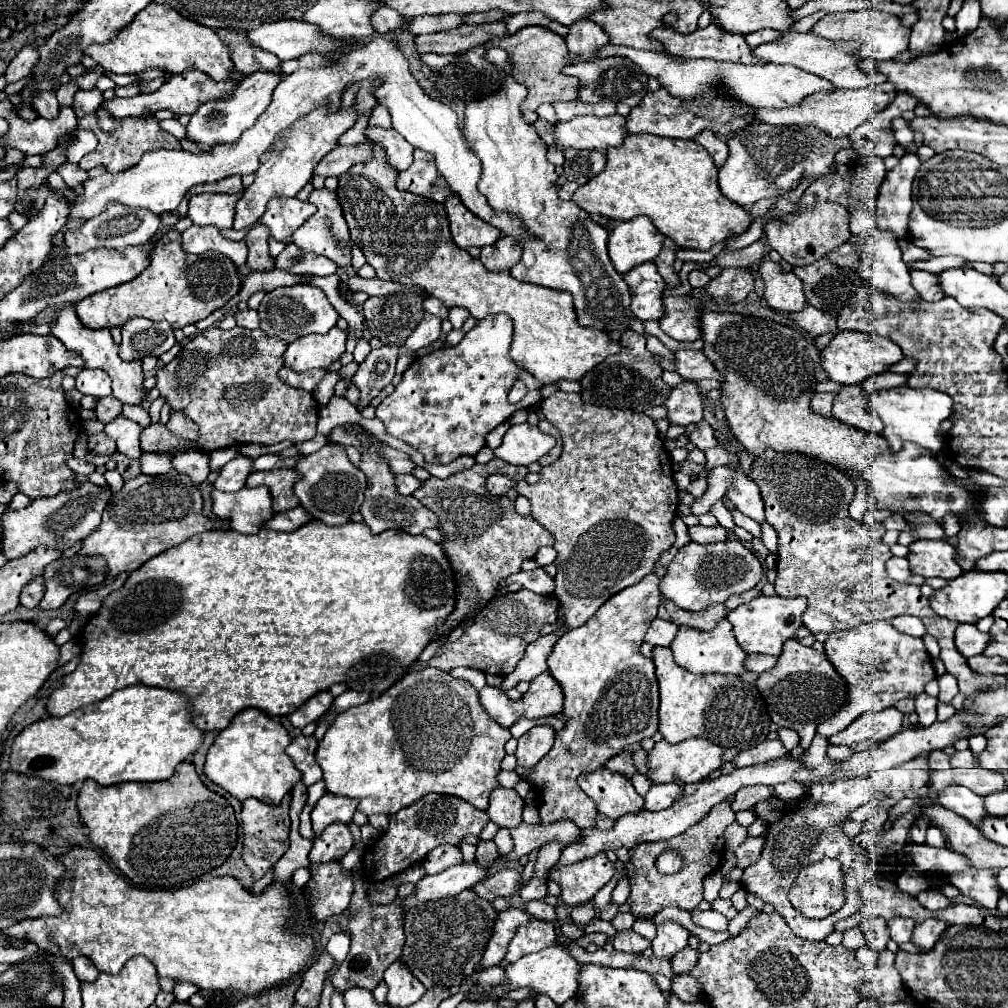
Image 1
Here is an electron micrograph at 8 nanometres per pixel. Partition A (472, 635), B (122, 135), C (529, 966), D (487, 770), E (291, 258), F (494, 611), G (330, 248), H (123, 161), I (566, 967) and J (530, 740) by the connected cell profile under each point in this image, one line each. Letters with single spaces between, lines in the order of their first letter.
A F
B H
C I
D
E
G
J

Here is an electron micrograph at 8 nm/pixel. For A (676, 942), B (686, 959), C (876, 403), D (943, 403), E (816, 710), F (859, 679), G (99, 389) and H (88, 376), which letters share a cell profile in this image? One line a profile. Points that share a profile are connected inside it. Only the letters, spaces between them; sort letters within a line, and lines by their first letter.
A
B
C D
E
F
G H

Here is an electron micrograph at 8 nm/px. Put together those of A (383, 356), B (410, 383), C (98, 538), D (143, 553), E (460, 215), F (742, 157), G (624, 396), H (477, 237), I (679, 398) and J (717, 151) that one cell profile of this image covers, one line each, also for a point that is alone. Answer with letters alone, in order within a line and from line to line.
A
B
C D
E H
F
G
I
J

